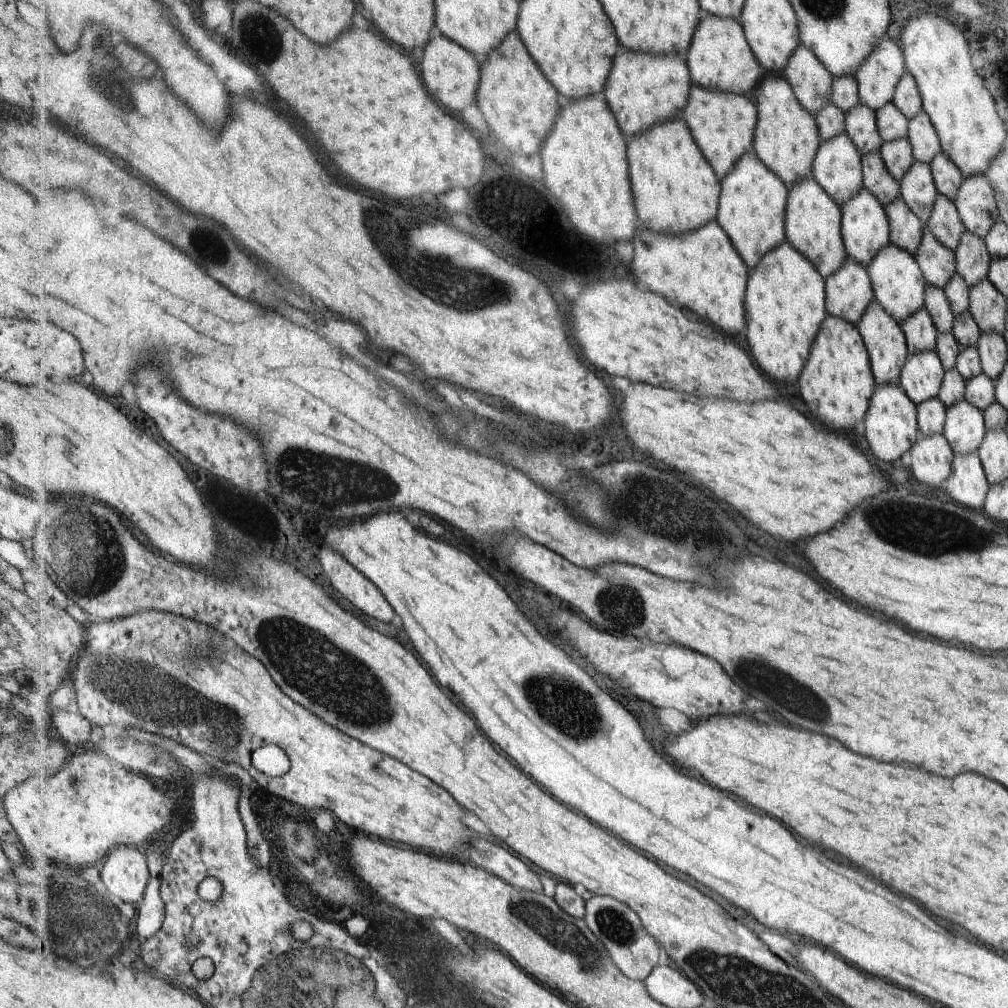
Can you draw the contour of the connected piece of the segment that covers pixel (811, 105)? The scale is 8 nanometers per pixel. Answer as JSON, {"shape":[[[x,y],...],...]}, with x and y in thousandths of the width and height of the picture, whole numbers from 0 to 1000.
{"shape":[[[802,46],[791,48],[778,71],[801,110],[811,113],[824,100],[828,76]]]}

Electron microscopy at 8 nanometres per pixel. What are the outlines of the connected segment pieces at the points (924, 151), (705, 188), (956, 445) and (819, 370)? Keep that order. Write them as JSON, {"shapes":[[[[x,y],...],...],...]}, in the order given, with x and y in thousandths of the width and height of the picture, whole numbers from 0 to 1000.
{"shapes":[[[[915,110],[901,119],[900,139],[905,145],[906,158],[922,162],[933,150],[932,135],[924,119]]],[[[679,118],[652,122],[639,131],[622,138],[623,163],[627,181],[627,190],[632,200],[632,212],[636,220],[648,230],[662,230],[662,233],[674,233],[695,227],[703,220],[710,219],[713,212],[715,179],[699,158],[698,151],[691,144],[687,130]]],[[[956,396],[938,407],[935,430],[945,451],[969,448],[977,431],[975,409]]],[[[822,312],[821,315],[818,315],[806,345],[805,354],[798,364],[799,371],[795,371],[795,375],[793,375],[797,395],[801,397],[807,411],[811,411],[824,425],[830,425],[830,427],[848,425],[854,417],[856,419],[859,415],[870,383],[865,367],[865,356],[852,325],[837,316]]]]}

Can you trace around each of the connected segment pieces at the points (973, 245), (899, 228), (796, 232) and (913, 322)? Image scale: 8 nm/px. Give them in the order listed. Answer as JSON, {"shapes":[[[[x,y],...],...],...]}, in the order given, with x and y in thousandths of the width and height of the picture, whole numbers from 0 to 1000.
{"shapes":[[[[957,228],[945,250],[946,268],[961,285],[978,277],[983,256],[980,254],[975,235],[969,235]]],[[[893,195],[877,203],[877,209],[881,216],[881,237],[884,242],[902,252],[908,252],[916,236],[918,222],[905,212],[905,208]]],[[[807,175],[783,186],[783,188],[780,216],[781,239],[820,277],[830,271],[841,256],[835,230],[835,206]]],[[[916,303],[904,313],[894,317],[892,321],[897,329],[902,351],[928,347],[931,330],[924,313]]]]}

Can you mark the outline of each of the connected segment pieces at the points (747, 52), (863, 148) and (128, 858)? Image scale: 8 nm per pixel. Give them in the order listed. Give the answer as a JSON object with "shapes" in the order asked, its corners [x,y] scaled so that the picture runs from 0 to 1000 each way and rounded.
{"shapes":[[[[700,13],[682,52],[681,62],[688,83],[733,94],[741,93],[743,89],[751,87],[751,81],[755,79],[758,69],[746,46],[743,46],[736,23],[727,18],[715,18]]],[[[854,101],[839,112],[839,132],[855,155],[874,148],[876,139],[870,124],[869,111]]],[[[118,839],[106,850],[100,871],[106,885],[134,897],[147,882],[151,868],[143,840]]]]}

